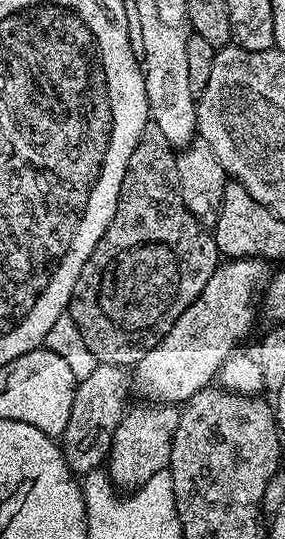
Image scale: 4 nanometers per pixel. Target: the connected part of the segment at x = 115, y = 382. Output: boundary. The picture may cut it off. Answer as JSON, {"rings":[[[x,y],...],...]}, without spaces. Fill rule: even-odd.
{"rings":[[[100,363],[95,372],[91,372],[91,376],[78,381],[77,395],[71,404],[71,420],[67,420],[63,435],[65,459],[74,474],[84,476],[106,465],[109,449],[113,446],[115,428],[119,428],[125,419],[131,402],[129,394],[131,395],[131,374],[119,364]]]}

